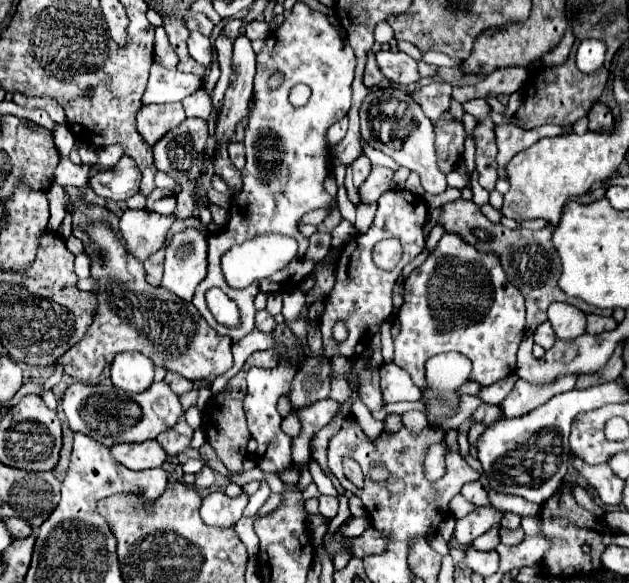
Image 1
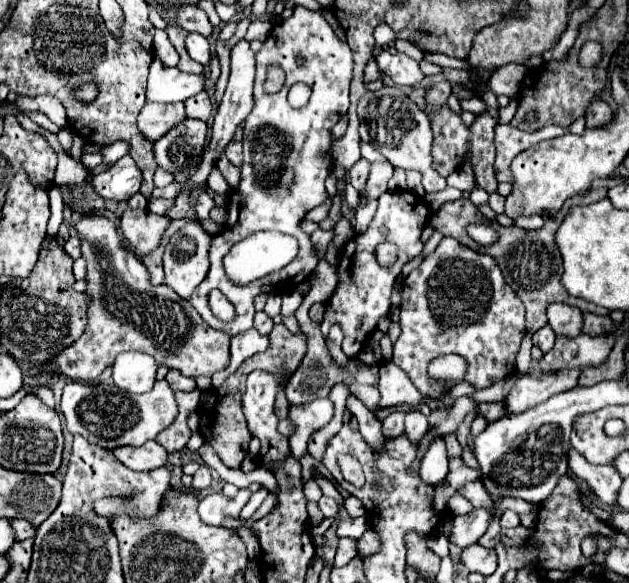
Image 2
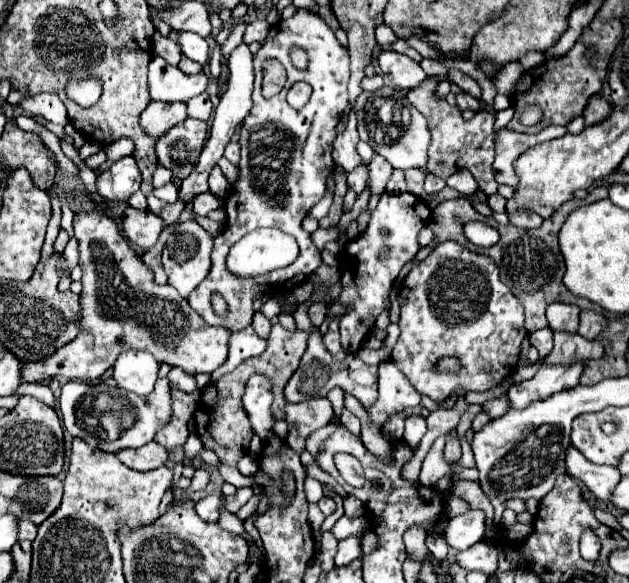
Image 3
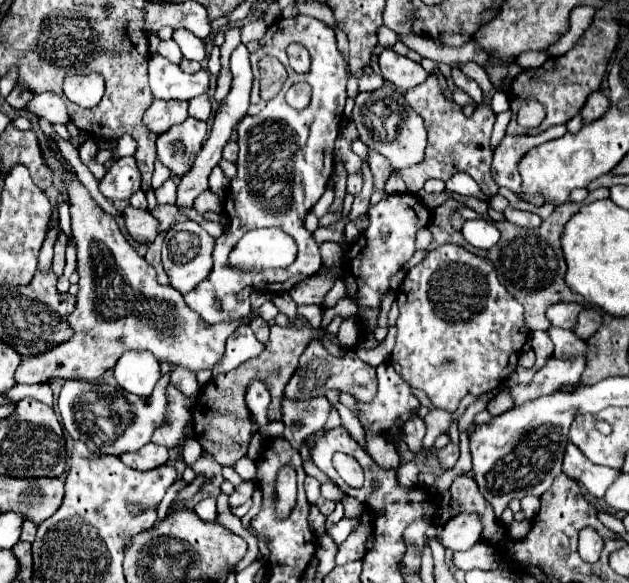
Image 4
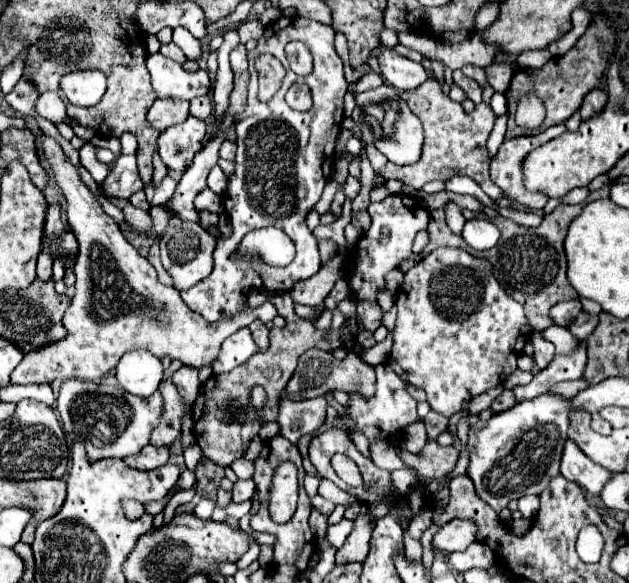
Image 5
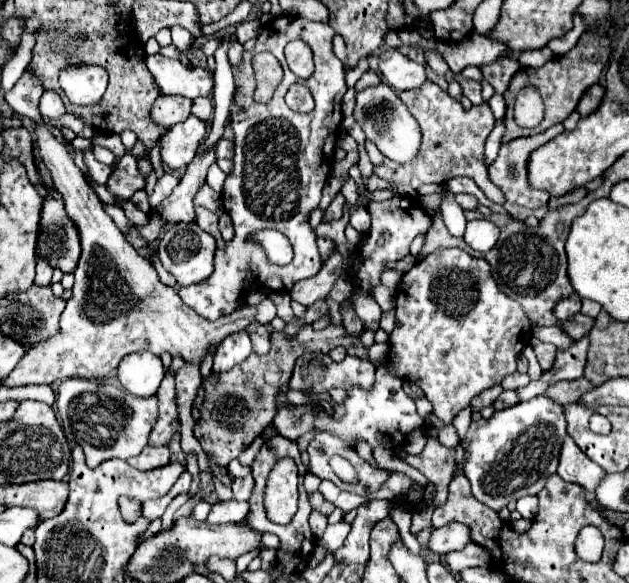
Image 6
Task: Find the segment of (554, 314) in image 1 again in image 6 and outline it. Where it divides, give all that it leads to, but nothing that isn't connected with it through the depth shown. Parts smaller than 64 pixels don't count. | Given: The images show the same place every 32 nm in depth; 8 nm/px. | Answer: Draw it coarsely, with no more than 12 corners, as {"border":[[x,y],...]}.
{"border":[[576,292],[556,304],[558,320],[572,318],[580,312],[580,298]]}

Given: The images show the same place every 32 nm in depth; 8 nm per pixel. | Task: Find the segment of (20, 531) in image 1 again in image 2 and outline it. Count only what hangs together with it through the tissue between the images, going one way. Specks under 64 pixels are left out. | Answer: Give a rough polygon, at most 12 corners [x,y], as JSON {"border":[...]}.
{"border":[[14,520],[16,538],[36,536],[36,530],[28,520]]}

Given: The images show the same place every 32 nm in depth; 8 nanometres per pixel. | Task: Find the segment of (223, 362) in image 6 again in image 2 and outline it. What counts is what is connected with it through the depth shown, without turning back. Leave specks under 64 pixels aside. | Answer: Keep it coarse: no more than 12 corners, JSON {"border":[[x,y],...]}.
{"border":[[254,328],[230,338],[230,364],[214,373],[219,388],[246,358],[270,344]]}

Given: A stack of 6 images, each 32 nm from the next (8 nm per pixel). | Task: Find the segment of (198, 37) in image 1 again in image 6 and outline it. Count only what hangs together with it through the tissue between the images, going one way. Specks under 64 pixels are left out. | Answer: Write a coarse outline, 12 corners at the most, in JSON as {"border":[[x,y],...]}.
{"border":[[172,26],[172,42],[176,48],[190,50],[194,38],[188,30]]}

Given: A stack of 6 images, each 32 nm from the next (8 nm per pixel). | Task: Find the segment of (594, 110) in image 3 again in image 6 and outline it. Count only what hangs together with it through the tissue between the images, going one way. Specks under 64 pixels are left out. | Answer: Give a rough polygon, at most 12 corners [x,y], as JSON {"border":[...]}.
{"border":[[592,86],[582,94],[576,112],[582,118],[600,104],[604,88]]}

